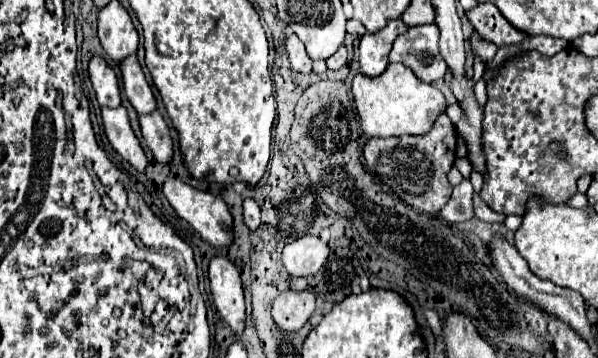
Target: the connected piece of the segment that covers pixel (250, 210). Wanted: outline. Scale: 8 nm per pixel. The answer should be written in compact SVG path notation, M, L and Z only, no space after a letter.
M247 197L243 201L243 217L245 217L245 223L251 231L255 231L259 227L259 221L261 221L261 207L255 199Z

